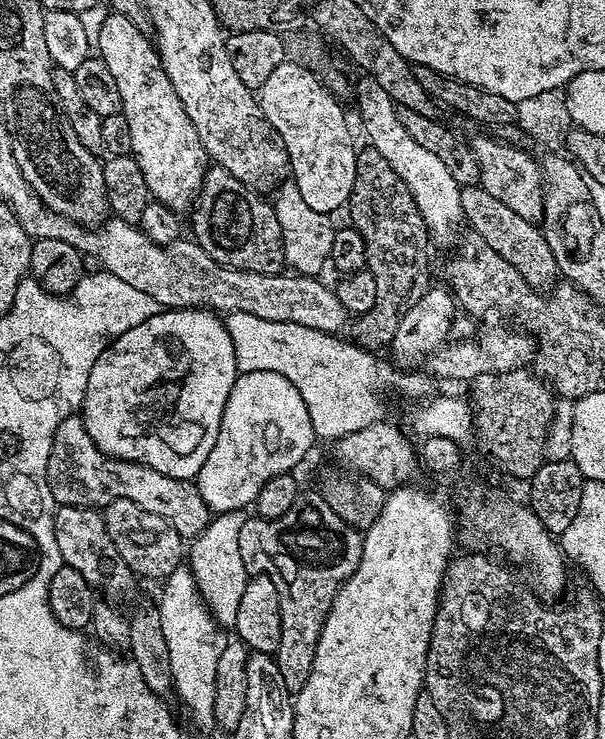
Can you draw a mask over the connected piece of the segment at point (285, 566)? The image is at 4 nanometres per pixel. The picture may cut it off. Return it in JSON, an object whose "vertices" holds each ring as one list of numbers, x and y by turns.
{"vertices":[[301,491,300,497,282,514,282,518,261,520,245,519,242,530,238,534,238,550,240,562,246,566,248,573,254,576,268,576,274,582,274,590,278,590,278,602,282,614,282,642,274,653,285,689,295,694,306,686,306,678,310,676,310,666,314,662,314,650,318,646,320,631,324,628,324,620,340,587,358,570,358,562,364,553,364,537,355,528,351,528,334,510,330,510,330,502,319,491]]}

